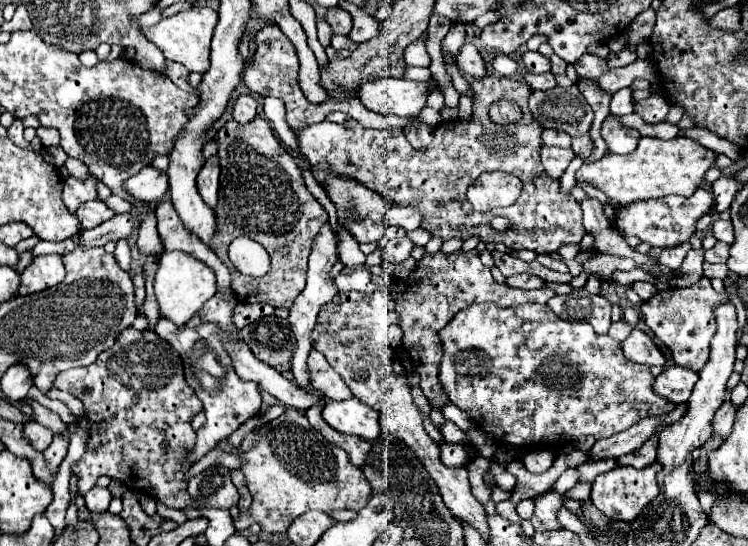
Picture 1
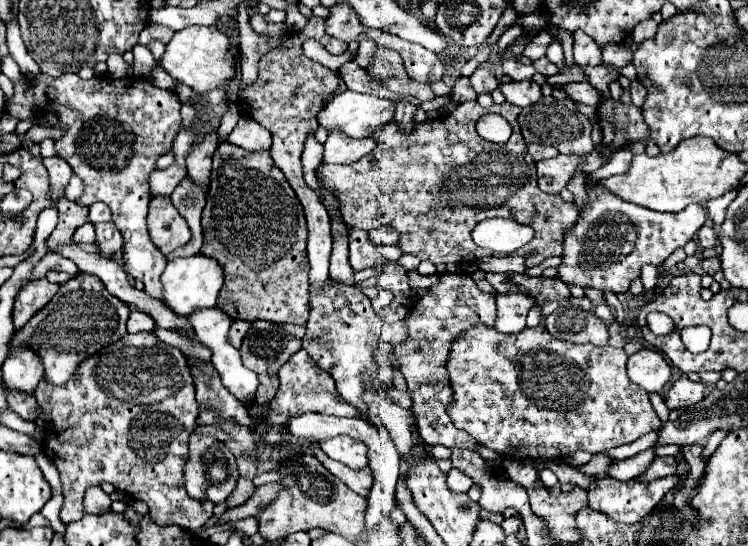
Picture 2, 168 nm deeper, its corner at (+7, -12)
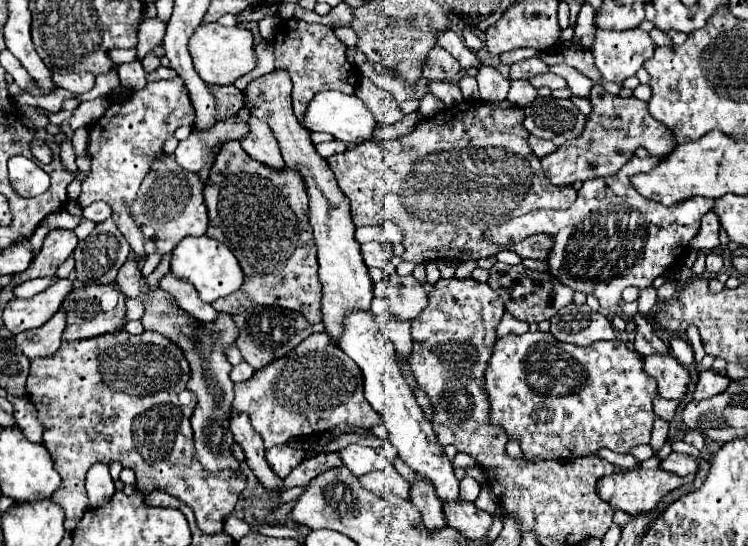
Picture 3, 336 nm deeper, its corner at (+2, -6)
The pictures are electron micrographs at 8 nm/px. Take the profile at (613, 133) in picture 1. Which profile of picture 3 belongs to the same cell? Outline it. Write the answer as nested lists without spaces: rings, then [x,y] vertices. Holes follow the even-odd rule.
[[[654,156],[632,158],[614,176],[586,180],[582,184],[582,188],[578,190],[578,198],[576,198],[574,206],[570,206],[568,210],[532,210],[524,216],[512,218],[506,224],[486,228],[484,238],[490,242],[498,242],[498,244],[512,244],[512,242],[520,242],[520,240],[528,238],[530,234],[540,234],[540,232],[550,234],[554,238],[554,246],[550,248],[550,254],[548,254],[550,276],[558,278],[558,282],[562,282],[564,286],[570,286],[576,292],[596,296],[600,306],[604,310],[610,310],[622,300],[624,288],[628,288],[628,286],[636,286],[640,290],[648,288],[648,286],[652,286],[652,282],[658,276],[662,276],[670,268],[674,268],[680,262],[680,256],[684,256],[684,252],[688,250],[690,240],[698,234],[700,218],[706,212],[710,212],[714,206],[714,200],[698,198],[698,196],[688,198],[686,202],[680,202],[678,206],[662,206],[654,200],[640,196],[636,192],[636,188],[632,186],[630,178],[634,174],[650,172],[654,166],[658,166],[658,160],[660,158],[654,158]]]

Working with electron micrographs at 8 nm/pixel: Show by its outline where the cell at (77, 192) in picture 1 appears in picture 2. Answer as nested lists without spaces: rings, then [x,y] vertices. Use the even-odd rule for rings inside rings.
[[[61,198],[59,204],[59,224],[53,230],[53,234],[47,238],[47,248],[55,250],[55,246],[71,242],[73,232],[77,226],[83,226],[85,222],[89,222],[89,208],[69,202],[67,198]]]

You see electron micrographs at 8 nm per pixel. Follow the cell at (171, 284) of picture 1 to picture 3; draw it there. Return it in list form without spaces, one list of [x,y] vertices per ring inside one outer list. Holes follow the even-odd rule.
[[[186,236],[174,250],[172,250],[172,272],[184,280],[188,280],[196,292],[200,294],[202,302],[214,302],[216,298],[228,296],[232,292],[236,292],[242,282],[244,282],[244,274],[242,268],[236,260],[236,256],[230,252],[230,248],[214,238],[204,236]]]

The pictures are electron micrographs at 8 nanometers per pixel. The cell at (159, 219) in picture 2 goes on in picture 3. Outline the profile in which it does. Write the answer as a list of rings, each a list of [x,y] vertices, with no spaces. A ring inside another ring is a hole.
[[[162,154],[150,164],[150,172],[142,180],[138,198],[132,202],[130,212],[144,234],[146,254],[170,254],[184,236],[202,236],[208,228],[208,210],[204,204],[204,182],[196,172],[182,170],[174,156]]]

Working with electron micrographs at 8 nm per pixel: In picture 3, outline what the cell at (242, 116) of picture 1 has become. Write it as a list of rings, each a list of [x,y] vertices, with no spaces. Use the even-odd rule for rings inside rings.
[[[250,116],[248,124],[250,124],[250,134],[242,140],[242,148],[246,150],[246,154],[274,170],[286,168],[278,150],[278,142],[270,132],[270,128],[266,126],[266,122]]]

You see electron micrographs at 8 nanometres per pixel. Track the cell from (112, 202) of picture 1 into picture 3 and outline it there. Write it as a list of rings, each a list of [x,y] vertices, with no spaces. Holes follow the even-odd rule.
[[[94,202],[94,204],[90,204],[90,206],[84,208],[84,218],[92,220],[92,222],[96,222],[96,224],[108,220],[110,214],[112,214],[112,212],[110,212],[110,206],[108,206],[106,202]]]

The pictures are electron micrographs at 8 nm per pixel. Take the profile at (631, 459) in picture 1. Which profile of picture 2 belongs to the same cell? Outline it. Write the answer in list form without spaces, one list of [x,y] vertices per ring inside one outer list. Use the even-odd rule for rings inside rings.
[[[655,456],[653,464],[649,464],[649,468],[645,472],[641,472],[641,476],[637,476],[639,482],[651,482],[663,476],[671,476],[675,474],[677,468],[677,460],[673,456]]]

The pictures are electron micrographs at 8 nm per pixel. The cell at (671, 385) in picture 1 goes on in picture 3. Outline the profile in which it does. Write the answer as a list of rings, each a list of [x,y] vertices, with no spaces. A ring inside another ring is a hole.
[[[704,370],[704,372],[700,372],[700,378],[696,382],[694,398],[706,400],[716,394],[722,394],[722,390],[726,390],[726,386],[730,386],[730,382],[732,382],[730,378],[720,376],[716,370]]]

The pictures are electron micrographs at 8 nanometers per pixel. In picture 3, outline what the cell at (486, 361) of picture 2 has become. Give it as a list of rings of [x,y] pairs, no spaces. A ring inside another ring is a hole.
[[[526,332],[524,336],[504,336],[496,342],[494,346],[494,354],[488,362],[486,368],[486,392],[490,398],[490,420],[494,424],[500,424],[510,440],[520,440],[522,446],[522,454],[532,460],[572,460],[572,458],[580,458],[580,456],[588,456],[598,452],[600,448],[608,448],[614,452],[630,452],[636,446],[648,444],[650,442],[650,432],[652,432],[652,422],[654,422],[654,410],[652,410],[652,400],[656,396],[656,382],[654,378],[646,376],[642,370],[642,360],[636,358],[636,354],[622,342],[622,340],[600,340],[594,342],[590,346],[572,346],[566,342],[558,342],[550,332]]]

